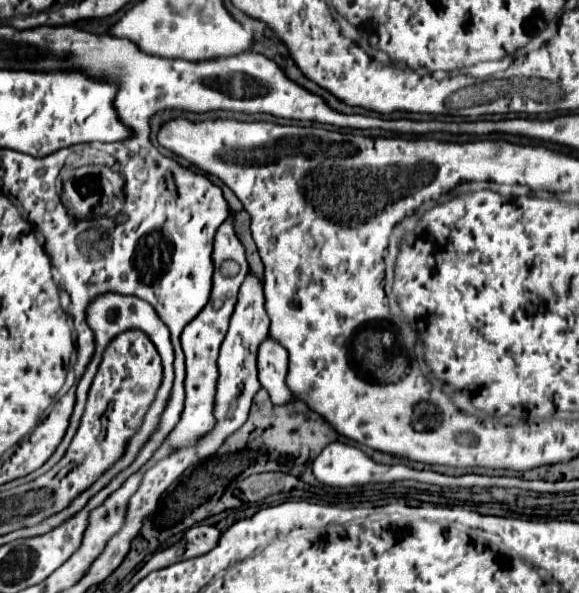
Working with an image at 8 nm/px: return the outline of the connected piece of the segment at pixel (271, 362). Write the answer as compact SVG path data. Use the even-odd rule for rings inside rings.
M266 336L259 347L257 368L261 386L267 390L274 405L290 404L298 400L296 394L286 384L288 352L272 336Z

